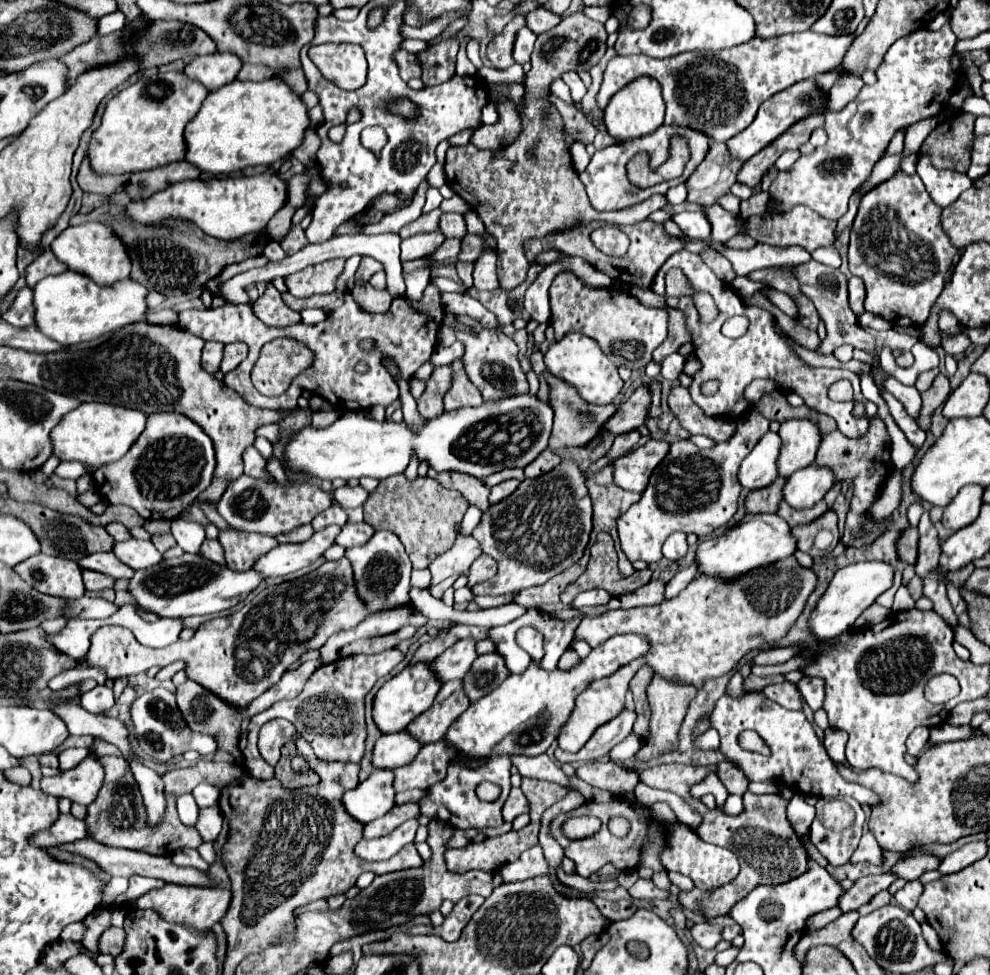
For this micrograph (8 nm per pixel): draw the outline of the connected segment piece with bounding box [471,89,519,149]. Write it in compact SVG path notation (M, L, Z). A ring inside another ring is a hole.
M489 89L489 99L495 103L499 119L495 125L481 125L473 133L471 143L479 149L501 149L517 137L519 117L511 99L499 99L493 89Z

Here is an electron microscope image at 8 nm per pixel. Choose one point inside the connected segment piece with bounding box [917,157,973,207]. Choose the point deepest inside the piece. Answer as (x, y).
(944, 187)

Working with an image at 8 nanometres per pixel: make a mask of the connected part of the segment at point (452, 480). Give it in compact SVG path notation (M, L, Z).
M433 467L429 469L427 475L437 479L447 489L457 489L471 505L481 509L481 513L485 513L487 507L491 505L489 499L487 499L489 497L489 487L477 477L471 477L471 475L465 475L465 473L459 473L459 471L455 471L455 473L453 471L437 473L437 471L433 471Z

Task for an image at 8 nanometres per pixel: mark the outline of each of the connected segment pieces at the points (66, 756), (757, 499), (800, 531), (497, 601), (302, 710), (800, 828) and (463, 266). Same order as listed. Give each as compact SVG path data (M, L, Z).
M67 749L67 751L61 751L57 755L59 757L59 769L71 769L71 767L79 765L87 755L89 755L89 749Z
M779 477L775 479L773 485L765 489L757 489L747 495L745 499L745 513L747 515L757 515L757 513L777 513L777 507L781 503L781 489L785 485L785 479Z
M827 511L825 515L821 515L813 523L793 527L791 535L797 541L799 551L809 553L811 557L829 555L839 541L837 515L833 511Z
M517 591L517 593L511 593L504 596L496 597L476 595L472 602L479 606L479 608L481 609L497 607L507 603L514 602L514 599L518 593L519 592Z
M387 649L377 655L351 655L341 657L335 663L321 665L305 683L305 689L289 701L277 701L267 711L253 715L247 725L245 739L239 743L239 749L245 759L245 767L257 779L273 779L273 767L259 755L257 735L259 727L275 717L283 717L291 721L297 731L307 739L313 747L317 759L321 761L351 761L359 763L365 751L365 695L375 685L377 679L391 673L391 669L403 661L403 653L399 649Z
M795 793L787 805L787 819L791 823L791 827L795 829L795 833L799 835L801 843L805 839L805 835L809 833L811 821L815 817L815 807L805 803L805 797L801 793Z
M457 263L457 273L465 287L473 285L473 263Z

